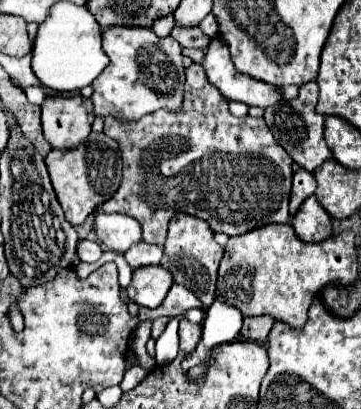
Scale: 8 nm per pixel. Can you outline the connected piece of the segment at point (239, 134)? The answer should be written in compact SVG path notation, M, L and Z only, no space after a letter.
M192 63L186 69L184 105L180 111L160 109L142 117L140 121L126 123L114 117L104 119L104 133L118 141L124 161L124 175L118 193L104 205L98 205L90 219L100 213L126 213L142 223L144 241L162 245L168 233L168 221L176 213L186 213L208 221L214 233L240 235L268 223L288 223L288 199L292 189L292 159L276 143L264 117L234 117L228 111L228 99L208 81L204 67Z

